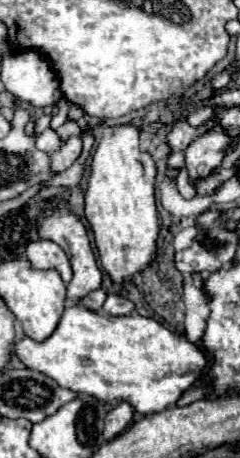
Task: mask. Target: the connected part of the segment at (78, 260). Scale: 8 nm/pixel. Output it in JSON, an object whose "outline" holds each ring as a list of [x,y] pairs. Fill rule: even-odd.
{"outline":[[[47,203],[45,215],[43,215],[41,225],[39,225],[39,235],[49,239],[49,241],[55,241],[65,251],[65,255],[69,257],[71,267],[73,267],[73,279],[67,283],[67,301],[71,301],[73,305],[81,305],[81,299],[85,295],[89,295],[91,291],[101,287],[101,277],[103,277],[99,267],[97,267],[95,255],[91,251],[91,243],[89,243],[85,225],[75,215],[69,215],[69,209],[63,203],[57,203],[55,207],[51,203]]]}

